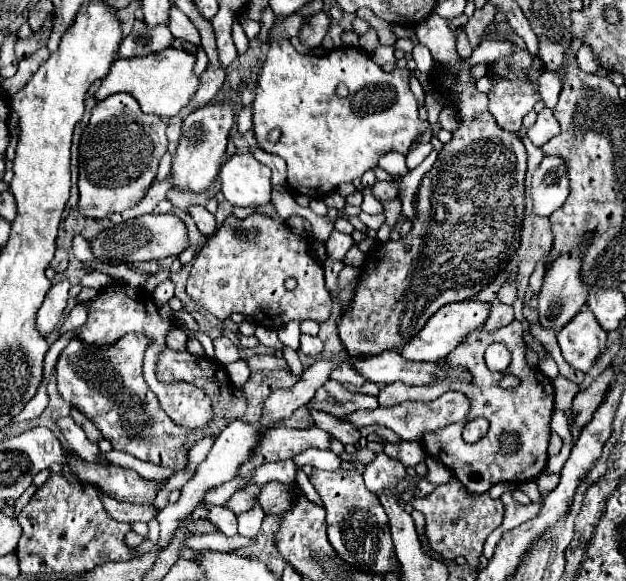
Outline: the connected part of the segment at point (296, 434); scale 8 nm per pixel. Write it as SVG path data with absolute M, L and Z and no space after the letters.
M271 427L263 433L263 439L259 439L259 447L255 447L255 455L243 467L239 469L239 479L249 479L253 471L267 463L267 461L283 461L293 459L295 455L317 447L327 449L331 441L331 435L321 431L319 427L309 429L289 429L289 427Z

